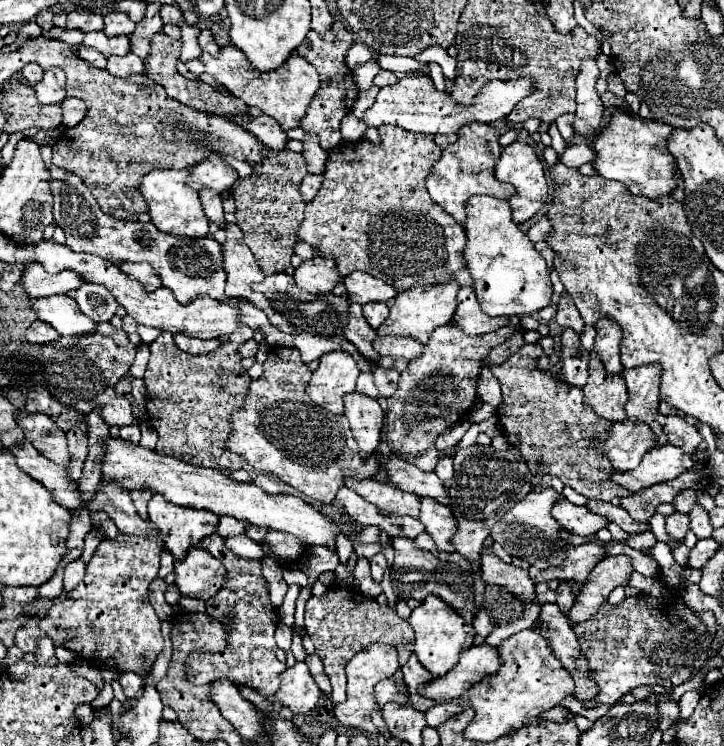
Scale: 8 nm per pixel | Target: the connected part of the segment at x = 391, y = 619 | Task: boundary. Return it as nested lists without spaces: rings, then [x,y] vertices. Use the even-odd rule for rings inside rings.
[[[332,584],[324,596],[312,596],[306,602],[306,634],[312,638],[316,646],[316,654],[320,656],[324,664],[324,672],[330,678],[332,684],[332,700],[334,704],[346,700],[346,674],[344,666],[346,662],[366,646],[374,642],[384,644],[398,644],[398,642],[412,642],[414,632],[410,630],[410,624],[402,620],[396,612],[390,608],[382,608],[374,598],[366,598],[364,594],[358,594],[358,588],[336,588],[340,584]]]

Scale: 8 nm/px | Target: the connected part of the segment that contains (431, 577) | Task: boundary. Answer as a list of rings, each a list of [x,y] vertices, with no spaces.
[[[394,538],[394,552],[396,552],[396,558],[390,568],[390,578],[394,580],[394,590],[396,590],[398,598],[414,598],[414,600],[422,602],[426,596],[436,594],[438,598],[442,598],[444,602],[454,606],[466,624],[472,622],[476,604],[474,604],[472,574],[468,570],[464,570],[462,566],[458,566],[454,562],[436,558],[430,552],[416,548],[414,542],[408,538]]]

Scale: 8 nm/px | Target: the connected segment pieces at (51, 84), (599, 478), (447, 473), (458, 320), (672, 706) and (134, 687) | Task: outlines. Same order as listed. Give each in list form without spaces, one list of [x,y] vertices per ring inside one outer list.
[[[50,68],[44,72],[44,78],[34,84],[36,98],[42,104],[58,104],[66,98],[66,74],[60,68]]]
[[[524,344],[514,356],[502,364],[490,364],[490,372],[502,386],[502,404],[496,408],[498,422],[522,456],[532,474],[558,476],[564,486],[574,488],[586,498],[612,500],[614,496],[630,494],[626,488],[610,480],[610,462],[596,452],[594,442],[606,434],[606,422],[590,406],[584,404],[580,390],[558,386],[552,374],[540,372],[536,360],[540,358],[540,344]]]
[[[440,458],[436,468],[434,468],[436,476],[444,482],[446,488],[450,488],[450,478],[452,478],[452,458]]]
[[[460,288],[458,306],[452,316],[452,324],[456,324],[466,334],[486,334],[494,332],[500,326],[508,324],[508,318],[490,318],[478,306],[476,294],[472,288]]]
[[[658,702],[658,730],[666,730],[674,722],[678,722],[678,704],[676,702]]]
[[[122,674],[120,676],[120,684],[124,688],[124,694],[126,698],[136,698],[140,694],[140,690],[144,688],[144,680],[138,678],[138,674]]]

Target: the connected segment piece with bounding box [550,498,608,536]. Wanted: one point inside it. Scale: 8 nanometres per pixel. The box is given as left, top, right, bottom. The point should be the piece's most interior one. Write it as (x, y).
(577, 519)

